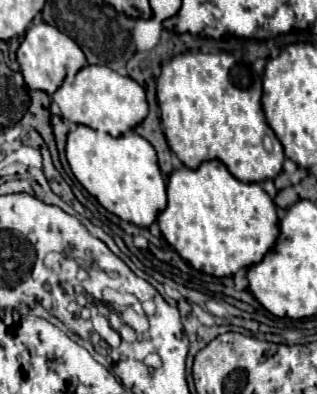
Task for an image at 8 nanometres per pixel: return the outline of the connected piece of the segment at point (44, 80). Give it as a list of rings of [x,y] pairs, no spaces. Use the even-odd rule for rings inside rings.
[[[40,22],[40,24],[32,24],[16,52],[16,60],[20,64],[20,70],[22,70],[22,76],[24,76],[24,82],[30,90],[44,90],[48,94],[54,94],[56,88],[62,84],[64,76],[66,76],[66,66],[68,66],[68,60],[72,58],[80,58],[82,66],[84,66],[84,54],[82,50],[78,48],[78,44],[68,38],[66,34],[62,34],[60,30],[56,30],[54,26],[46,24],[46,22]]]

